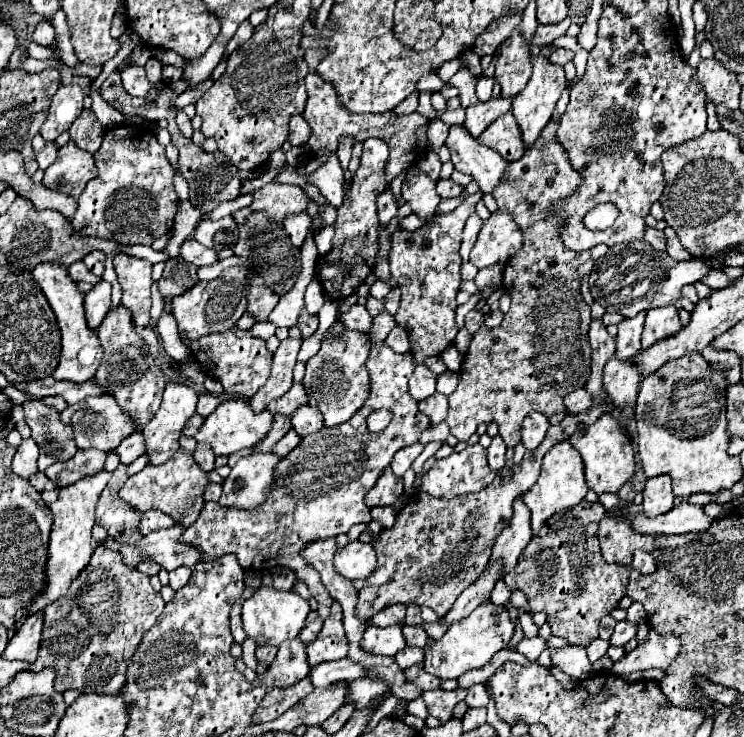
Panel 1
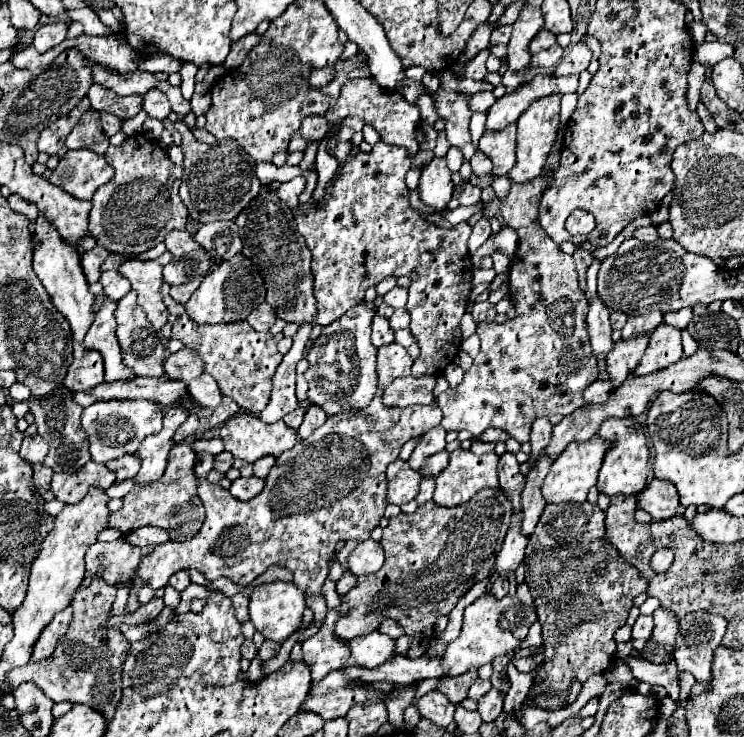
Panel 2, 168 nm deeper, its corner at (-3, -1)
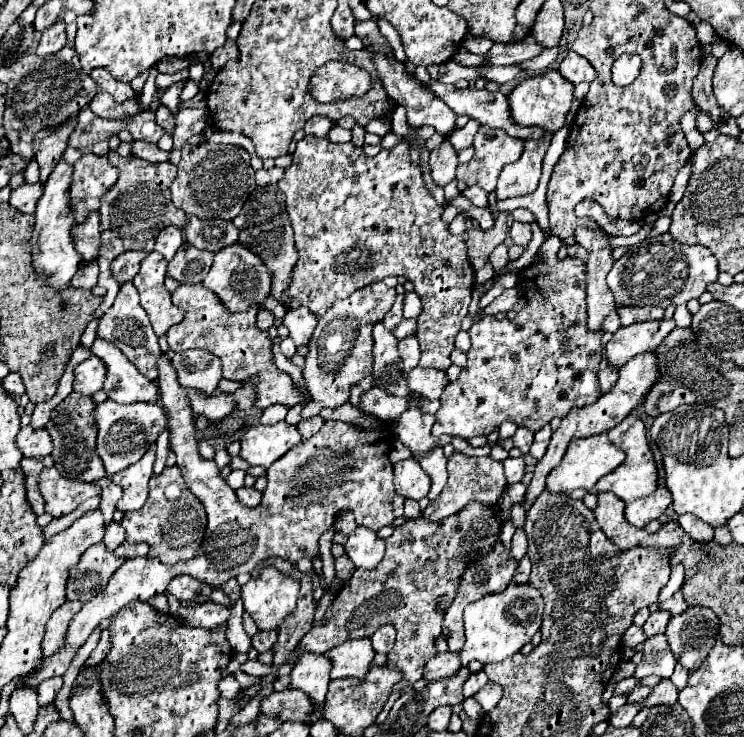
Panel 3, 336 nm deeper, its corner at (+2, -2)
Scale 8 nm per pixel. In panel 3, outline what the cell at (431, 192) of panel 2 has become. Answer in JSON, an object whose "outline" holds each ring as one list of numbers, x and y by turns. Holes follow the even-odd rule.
{"outline":[[448,137,430,153,430,167,432,167,432,177,434,181,444,187,454,179,458,165,458,153,448,141]]}

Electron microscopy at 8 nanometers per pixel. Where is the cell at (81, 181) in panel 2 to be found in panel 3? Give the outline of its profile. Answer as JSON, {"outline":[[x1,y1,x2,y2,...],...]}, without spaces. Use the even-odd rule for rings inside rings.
{"outline":[[92,153,82,155,74,163,72,183,72,213,80,223,86,223,92,211,100,209,102,195,118,181,118,169,108,163,106,157]]}

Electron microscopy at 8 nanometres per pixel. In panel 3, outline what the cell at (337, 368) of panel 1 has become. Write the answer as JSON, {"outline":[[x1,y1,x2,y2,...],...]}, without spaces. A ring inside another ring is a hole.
{"outline":[[378,281,376,285,368,285,364,289,358,289,350,297,336,301,322,317,318,317,316,331,308,343,310,351,306,355,306,365,302,369,302,377,304,377,306,387,314,401,320,401,324,407,340,407,342,403,346,403,350,399,352,385,356,385,358,381,362,381,364,377,368,377,372,373,372,347,374,347,372,327,384,319,386,311,392,307,396,295,398,295,396,289,388,289,382,281]]}

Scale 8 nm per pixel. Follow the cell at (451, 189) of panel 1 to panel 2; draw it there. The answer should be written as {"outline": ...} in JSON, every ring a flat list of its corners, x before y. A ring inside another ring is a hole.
{"outline":[[461,182,459,186,455,186,453,196,459,200,461,206,473,206,481,200,481,188,473,186,469,182]]}

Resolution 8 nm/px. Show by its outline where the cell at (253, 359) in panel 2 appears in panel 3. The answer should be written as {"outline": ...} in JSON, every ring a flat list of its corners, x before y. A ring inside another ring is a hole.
{"outline":[[182,283,176,287,172,293,174,305,182,307,186,311,186,317,182,323,172,325,168,331,168,345,172,351,184,351,184,349,204,349,220,357,224,365,224,379,232,381,242,381,246,385,256,387,258,391,258,401,256,407,266,409,270,405,306,405,310,397,294,389,292,377,282,373,274,361,272,361,272,351,270,351,270,337,268,331,260,331,256,327,256,315,260,311,260,305,252,305,246,311,232,313,222,305,222,301,206,289,202,283],[258,375,258,381,252,381,250,377]]}

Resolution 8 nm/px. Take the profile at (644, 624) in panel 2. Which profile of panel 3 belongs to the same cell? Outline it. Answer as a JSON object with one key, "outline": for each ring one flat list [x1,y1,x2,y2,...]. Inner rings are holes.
{"outline":[[656,611,650,615,650,619,644,623,644,633,650,637,650,635,658,635,658,633,664,633,666,631,666,625,670,621,672,613,668,611]]}

